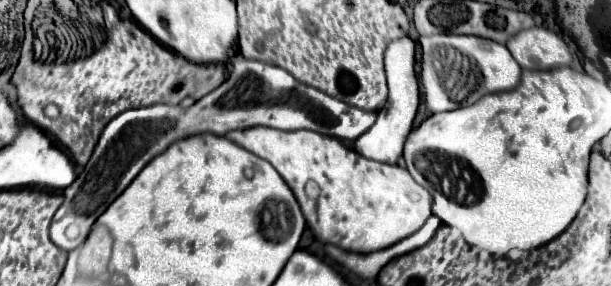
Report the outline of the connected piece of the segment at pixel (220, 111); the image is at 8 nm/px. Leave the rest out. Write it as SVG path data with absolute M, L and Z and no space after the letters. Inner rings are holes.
M242 54L234 56L234 68L228 78L210 94L200 98L190 108L152 104L118 114L100 134L96 150L80 176L64 190L64 202L52 218L50 238L56 246L80 246L90 234L96 218L126 190L126 186L138 176L138 172L172 142L212 132L224 136L230 130L244 130L252 126L268 126L278 130L314 130L318 134L336 136L344 140L356 140L376 120L374 112L364 112L356 106L348 106L312 86L298 82L286 70L264 64L258 60L246 60Z

